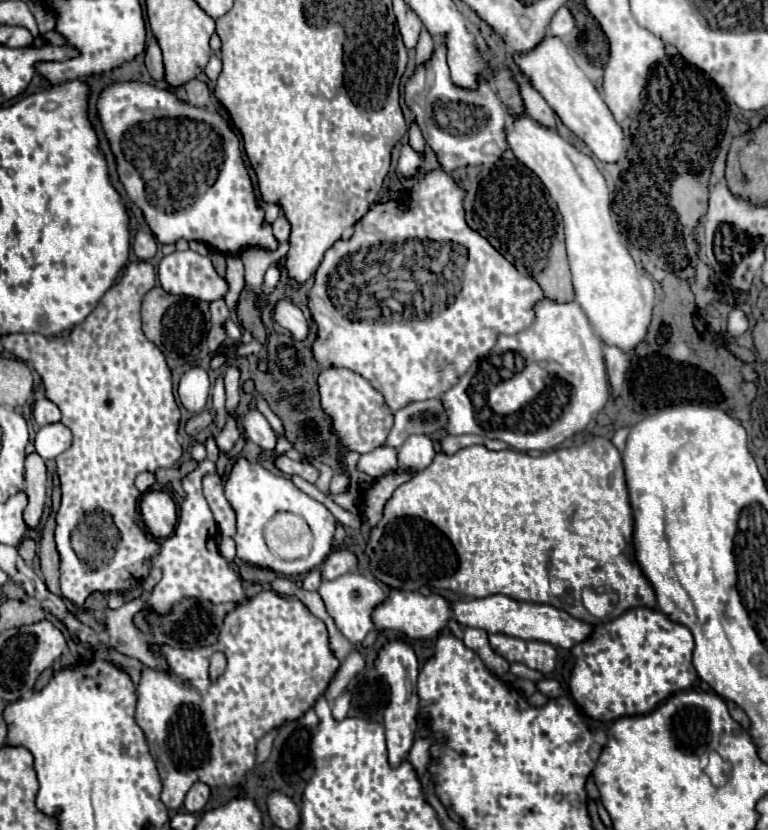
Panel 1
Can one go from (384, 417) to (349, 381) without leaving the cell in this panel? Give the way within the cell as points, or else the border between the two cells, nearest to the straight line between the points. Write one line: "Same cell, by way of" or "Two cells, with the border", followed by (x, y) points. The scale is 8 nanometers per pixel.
Same cell, by way of (370, 407)

